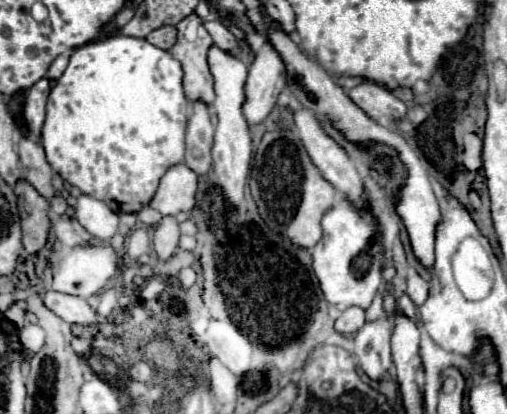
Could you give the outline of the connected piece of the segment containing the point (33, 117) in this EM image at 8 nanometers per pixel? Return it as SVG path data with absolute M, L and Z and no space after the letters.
M41 78L29 92L23 108L23 118L27 124L27 130L35 136L41 136L41 126L45 122L45 102L51 90L51 82L47 78Z

